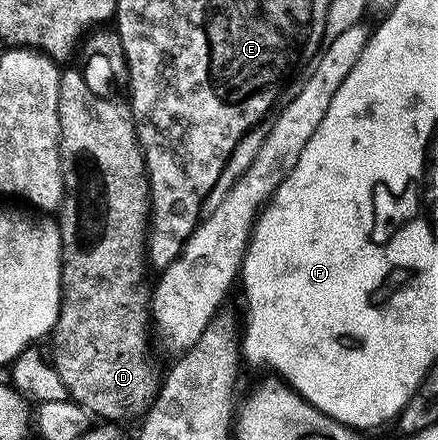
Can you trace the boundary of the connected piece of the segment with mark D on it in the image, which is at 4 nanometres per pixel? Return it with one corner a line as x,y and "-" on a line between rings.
61,71
59,81
59,153
61,154
61,172
65,182
65,199
59,208
59,226
61,228
61,308
57,323
51,332
53,339
53,357
51,364
58,371
63,385
68,391
68,398
84,407
90,416
102,415
105,421
121,421
132,415
144,416
149,410
153,398
157,396
159,371
153,368
153,359
149,356
149,333
151,334
150,288
145,288
145,240
149,229
149,178
145,172
145,158
137,140
137,127
133,123
133,113
128,102
116,103
113,99
104,99
89,88
89,83
77,71

